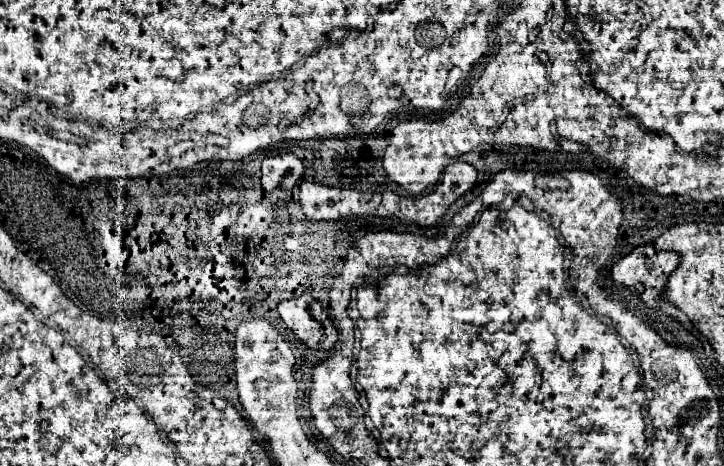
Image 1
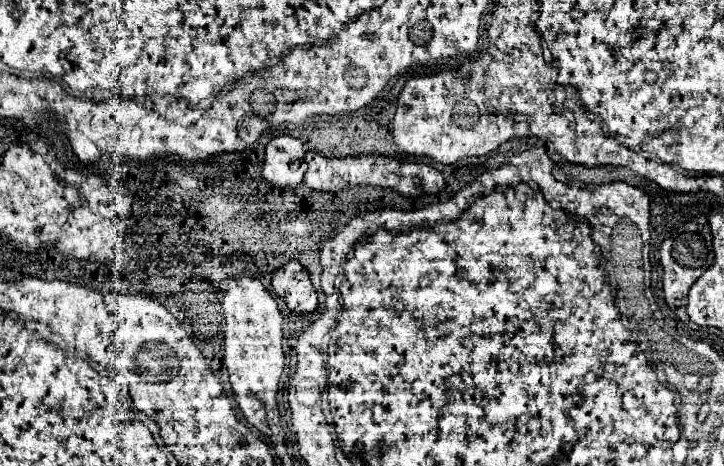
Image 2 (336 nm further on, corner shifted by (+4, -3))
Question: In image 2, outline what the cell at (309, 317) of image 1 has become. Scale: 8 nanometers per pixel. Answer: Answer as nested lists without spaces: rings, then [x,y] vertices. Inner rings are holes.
[[[298,260],[286,262],[272,274],[272,288],[296,316],[308,316],[318,306],[310,276]]]

